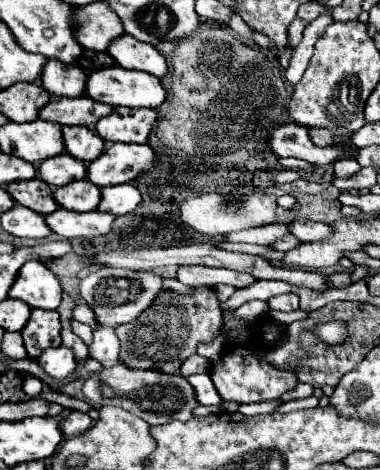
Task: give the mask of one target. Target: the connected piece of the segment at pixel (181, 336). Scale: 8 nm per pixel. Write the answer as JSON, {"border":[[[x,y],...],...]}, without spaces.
{"border":[[[197,287],[193,295],[173,295],[159,297],[151,309],[147,309],[137,321],[115,327],[121,339],[119,361],[133,369],[159,369],[163,373],[177,373],[181,363],[191,357],[199,343],[211,341],[223,325],[223,311],[219,299],[211,287]]]}

